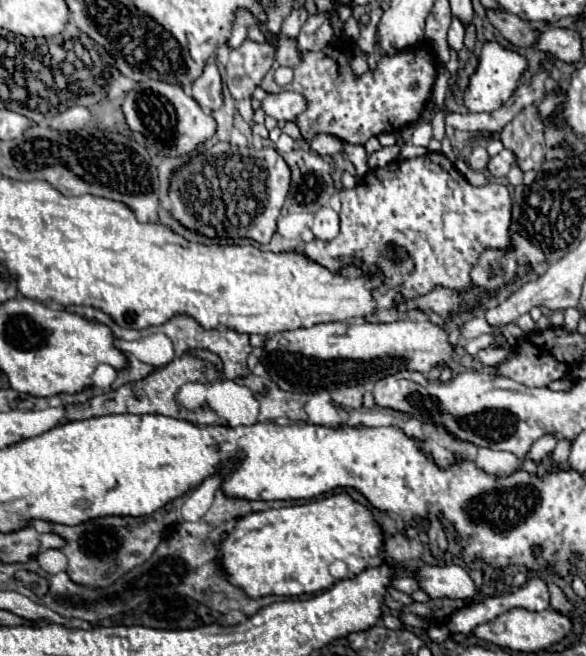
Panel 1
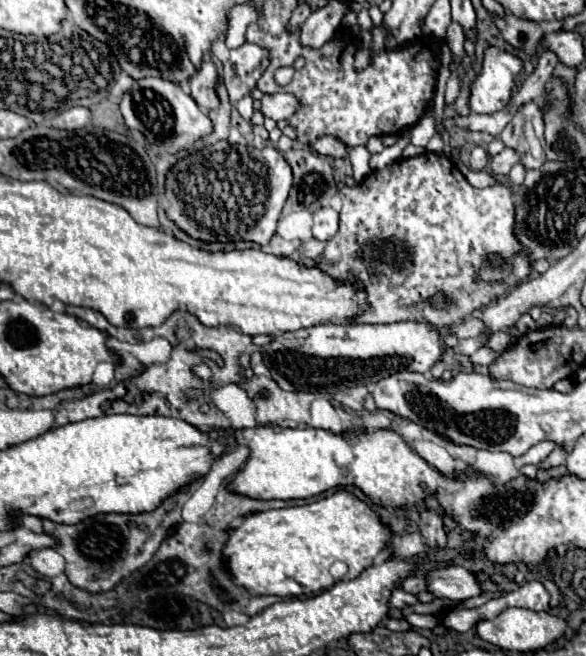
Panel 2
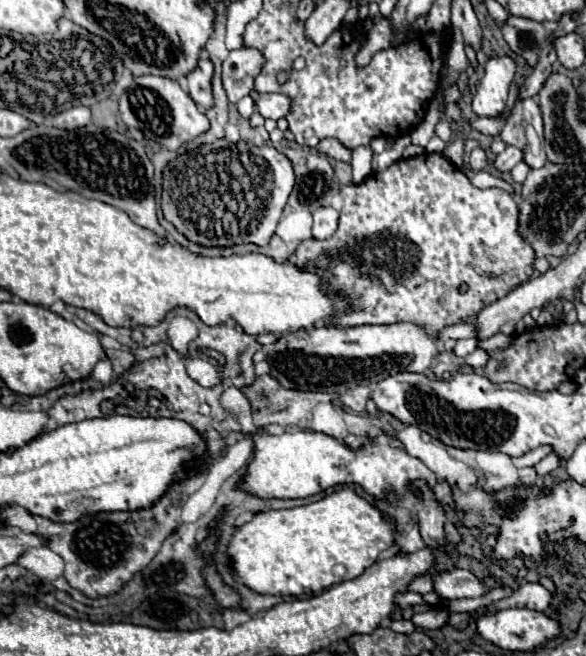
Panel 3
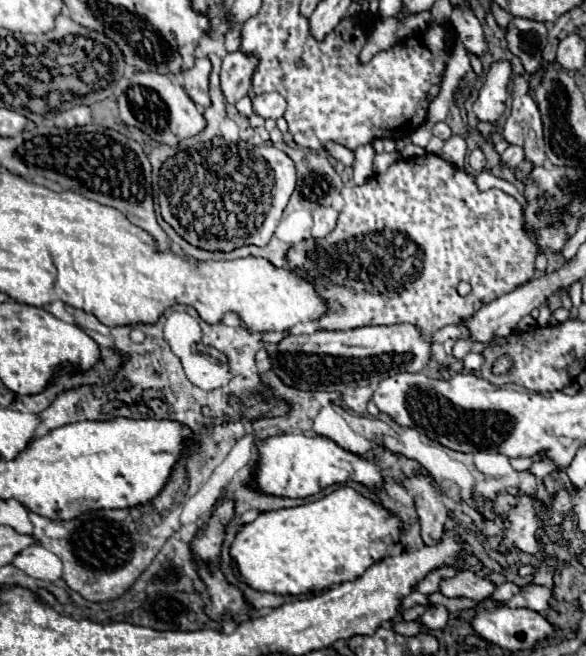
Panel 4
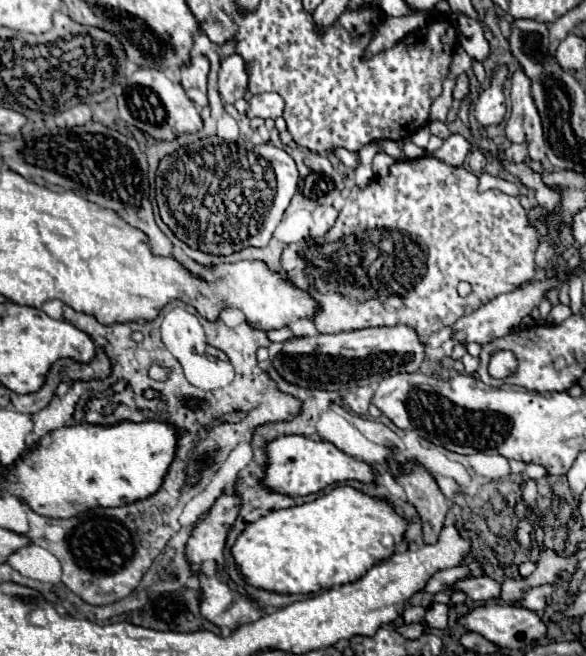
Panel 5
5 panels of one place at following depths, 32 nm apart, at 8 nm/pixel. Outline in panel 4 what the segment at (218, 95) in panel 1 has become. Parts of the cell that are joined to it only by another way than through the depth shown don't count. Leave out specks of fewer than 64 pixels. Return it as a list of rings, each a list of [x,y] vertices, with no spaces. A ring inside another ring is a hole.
[[[196,58],[194,68],[182,70],[184,78],[184,90],[194,100],[194,104],[206,108],[210,104],[208,96],[208,74],[210,74],[210,60],[208,58]]]

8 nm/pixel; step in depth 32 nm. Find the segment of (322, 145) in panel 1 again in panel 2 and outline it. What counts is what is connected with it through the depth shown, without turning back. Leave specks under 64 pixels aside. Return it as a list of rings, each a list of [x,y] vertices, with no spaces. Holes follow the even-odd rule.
[[[318,138],[314,150],[318,154],[332,156],[332,158],[348,158],[348,150],[346,146],[342,146],[342,142],[338,142],[338,138]]]

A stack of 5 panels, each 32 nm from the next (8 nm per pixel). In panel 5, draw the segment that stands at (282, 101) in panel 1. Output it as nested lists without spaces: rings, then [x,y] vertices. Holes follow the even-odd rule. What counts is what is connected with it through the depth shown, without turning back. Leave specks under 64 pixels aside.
[[[256,94],[248,102],[248,118],[278,118],[282,116],[284,102],[280,94]]]

